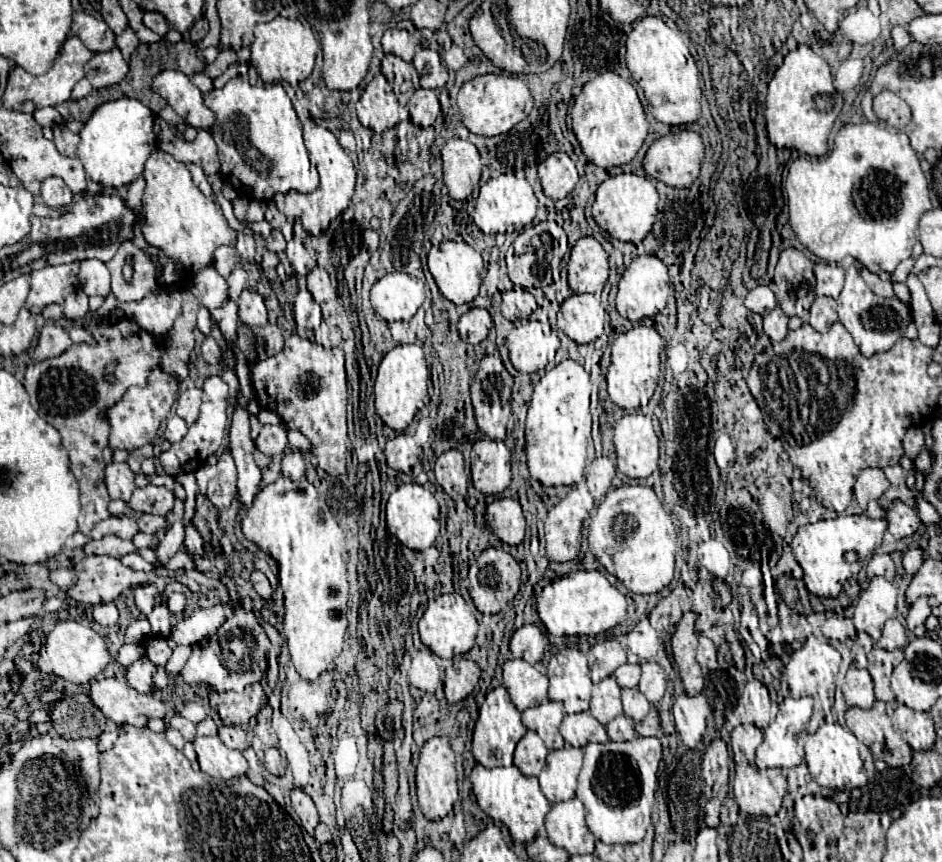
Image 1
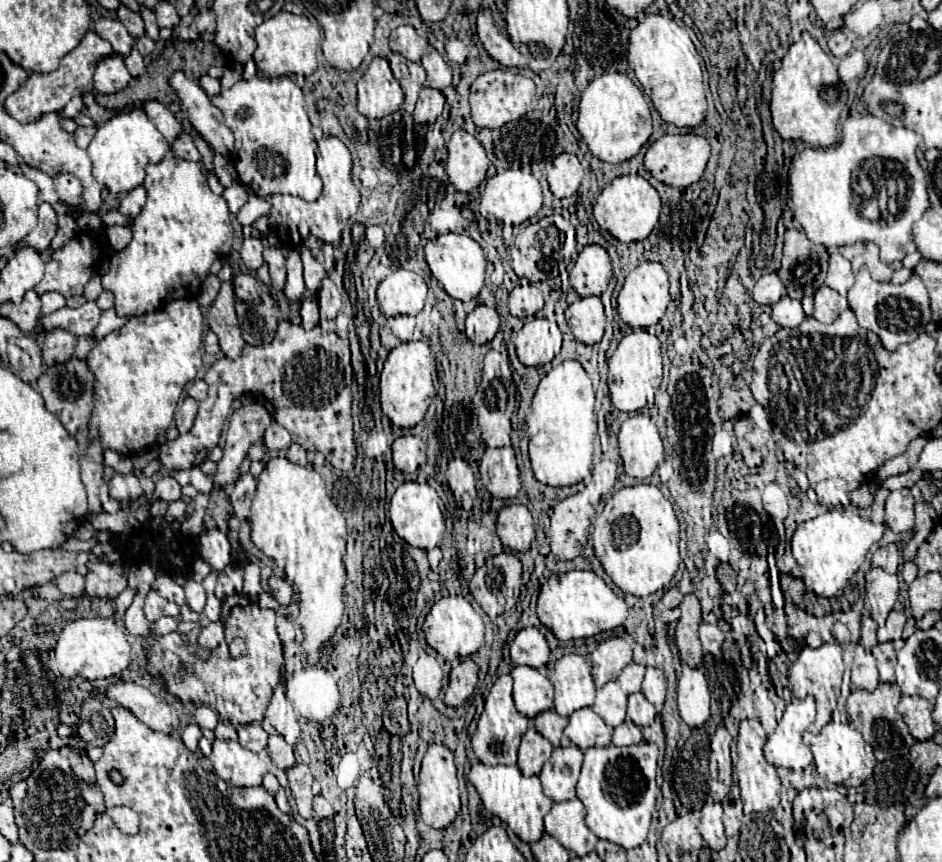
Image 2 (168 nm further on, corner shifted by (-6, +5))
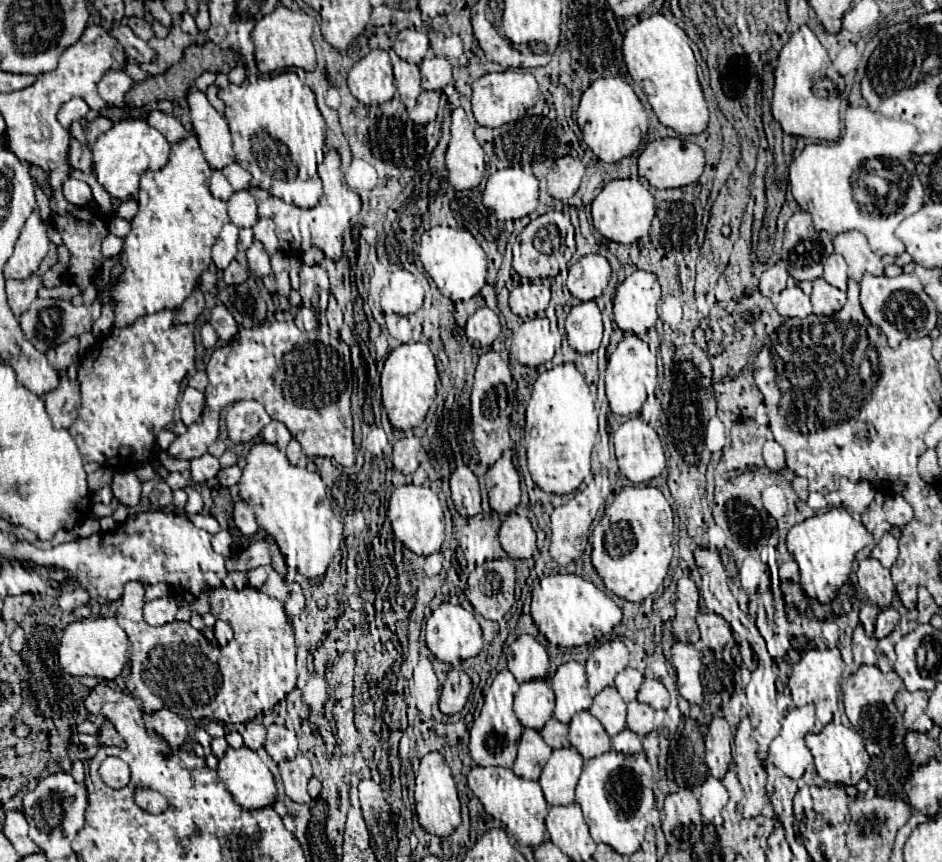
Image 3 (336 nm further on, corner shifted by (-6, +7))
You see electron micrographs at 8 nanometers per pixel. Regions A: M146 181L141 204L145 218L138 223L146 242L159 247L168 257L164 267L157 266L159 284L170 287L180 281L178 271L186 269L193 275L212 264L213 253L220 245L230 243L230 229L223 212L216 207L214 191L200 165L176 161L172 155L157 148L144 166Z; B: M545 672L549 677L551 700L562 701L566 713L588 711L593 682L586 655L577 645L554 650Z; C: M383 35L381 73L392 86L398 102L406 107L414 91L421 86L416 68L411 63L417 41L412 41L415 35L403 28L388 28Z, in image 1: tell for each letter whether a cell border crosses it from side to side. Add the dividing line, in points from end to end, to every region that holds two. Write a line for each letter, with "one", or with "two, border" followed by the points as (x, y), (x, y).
A: two, border (187, 164), (192, 182), (206, 196), (212, 197)
B: one
C: two, border (383, 54), (391, 53), (410, 62)

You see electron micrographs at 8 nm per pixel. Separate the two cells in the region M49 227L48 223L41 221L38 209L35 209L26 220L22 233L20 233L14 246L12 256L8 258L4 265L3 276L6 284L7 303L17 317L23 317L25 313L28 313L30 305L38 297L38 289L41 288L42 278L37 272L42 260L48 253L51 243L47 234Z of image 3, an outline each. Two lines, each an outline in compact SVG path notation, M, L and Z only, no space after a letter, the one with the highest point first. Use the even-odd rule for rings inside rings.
M35 209L17 239L12 256L3 268L5 281L23 281L38 272L39 266L49 250L48 223L41 221L38 209Z
M32 274L32 277L23 280L8 280L6 284L7 303L17 317L23 317L28 313L32 302L38 297L38 289L41 288L42 278L39 274Z

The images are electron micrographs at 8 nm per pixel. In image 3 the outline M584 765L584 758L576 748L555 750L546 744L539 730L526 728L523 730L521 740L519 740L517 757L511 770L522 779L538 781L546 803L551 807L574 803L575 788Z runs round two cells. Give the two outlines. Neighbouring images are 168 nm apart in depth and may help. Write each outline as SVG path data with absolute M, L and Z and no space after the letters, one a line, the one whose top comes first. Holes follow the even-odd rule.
M526 728L519 740L517 757L511 770L522 779L537 781L552 751L539 730Z
M576 748L553 749L537 780L549 807L574 803L575 788L584 765L584 758Z

